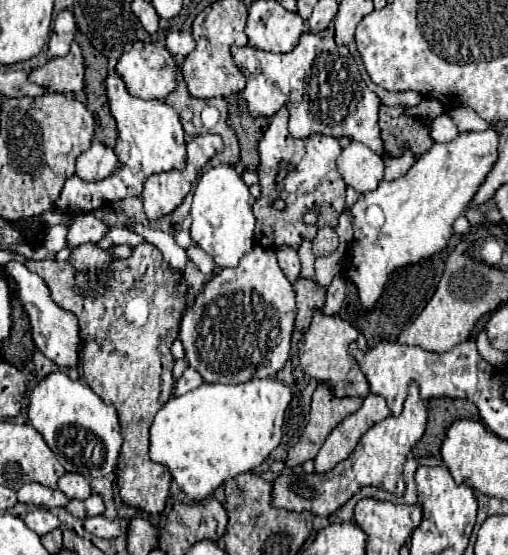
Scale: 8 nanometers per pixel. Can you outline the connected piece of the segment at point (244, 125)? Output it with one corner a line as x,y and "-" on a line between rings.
238,92
228,98
228,120
230,126
234,128
238,140
240,140
240,150
242,150
242,164
246,170
256,170
260,164
260,154
258,154
258,140
268,128
268,118
266,116
250,116
244,94

